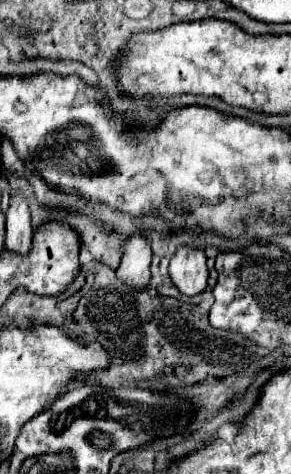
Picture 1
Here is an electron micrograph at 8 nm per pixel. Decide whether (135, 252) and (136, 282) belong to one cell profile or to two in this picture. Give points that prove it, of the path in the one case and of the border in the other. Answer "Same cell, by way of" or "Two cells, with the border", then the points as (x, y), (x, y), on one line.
Same cell, by way of (136, 267)

